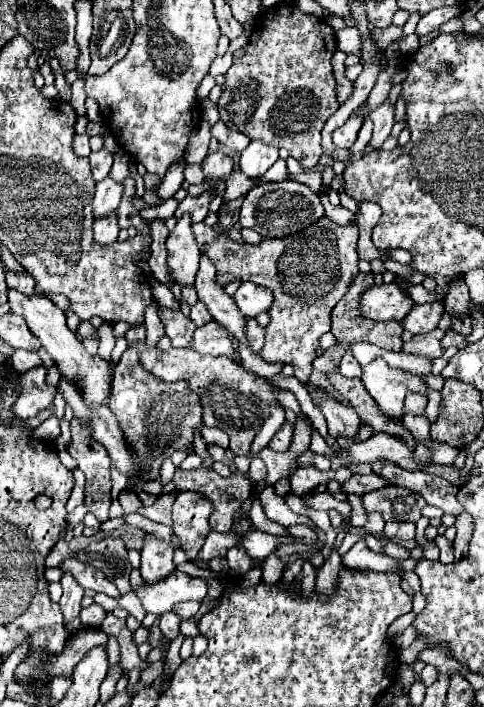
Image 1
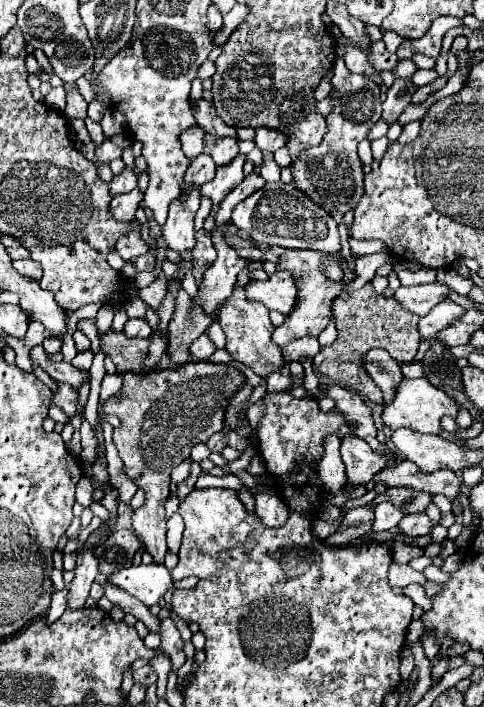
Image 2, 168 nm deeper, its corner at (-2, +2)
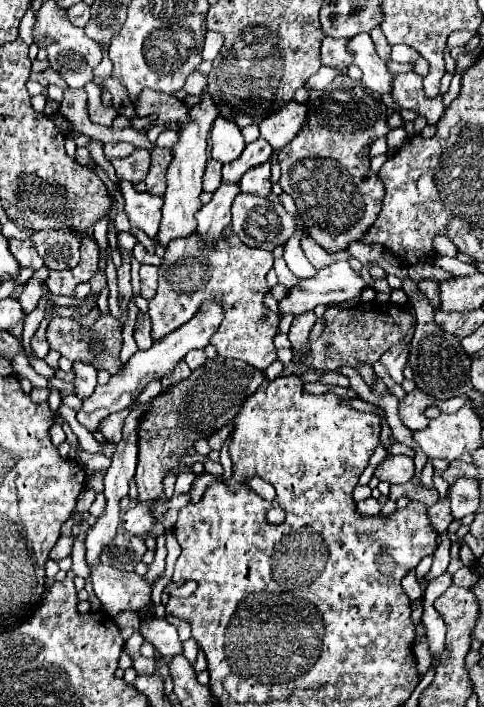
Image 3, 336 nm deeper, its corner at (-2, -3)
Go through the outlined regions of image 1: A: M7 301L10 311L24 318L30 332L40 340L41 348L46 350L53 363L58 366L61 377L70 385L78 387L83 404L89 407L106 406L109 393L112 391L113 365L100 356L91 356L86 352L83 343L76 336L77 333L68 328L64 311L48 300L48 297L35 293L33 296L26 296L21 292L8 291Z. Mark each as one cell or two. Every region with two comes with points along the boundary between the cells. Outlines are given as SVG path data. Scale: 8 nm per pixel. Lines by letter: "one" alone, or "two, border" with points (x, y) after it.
A: one

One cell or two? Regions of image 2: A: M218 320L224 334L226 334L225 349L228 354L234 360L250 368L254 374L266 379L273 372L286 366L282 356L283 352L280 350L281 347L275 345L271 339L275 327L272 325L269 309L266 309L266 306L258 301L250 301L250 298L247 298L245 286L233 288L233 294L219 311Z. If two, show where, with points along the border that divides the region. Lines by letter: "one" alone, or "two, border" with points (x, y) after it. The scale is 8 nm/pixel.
A: one

